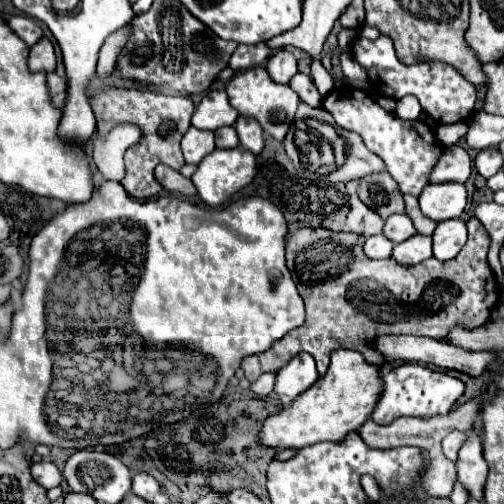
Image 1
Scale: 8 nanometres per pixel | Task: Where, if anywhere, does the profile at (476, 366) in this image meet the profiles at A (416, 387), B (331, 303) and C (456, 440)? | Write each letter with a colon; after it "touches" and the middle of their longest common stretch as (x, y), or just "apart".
A: touches (409, 362)
B: touches (403, 334)
C: apart

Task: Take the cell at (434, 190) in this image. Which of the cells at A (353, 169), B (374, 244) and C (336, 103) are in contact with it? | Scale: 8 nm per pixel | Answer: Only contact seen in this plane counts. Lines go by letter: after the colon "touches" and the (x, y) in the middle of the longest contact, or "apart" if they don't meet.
A: apart
B: apart
C: touches (421, 190)

